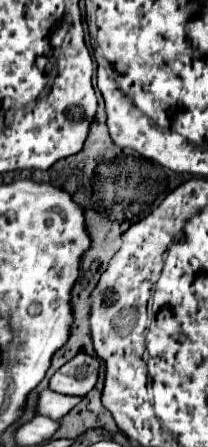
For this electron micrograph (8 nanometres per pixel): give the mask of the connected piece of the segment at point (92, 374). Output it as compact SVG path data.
M76 356L76 360L64 364L50 380L50 390L60 394L88 394L98 380L100 360L96 356Z

